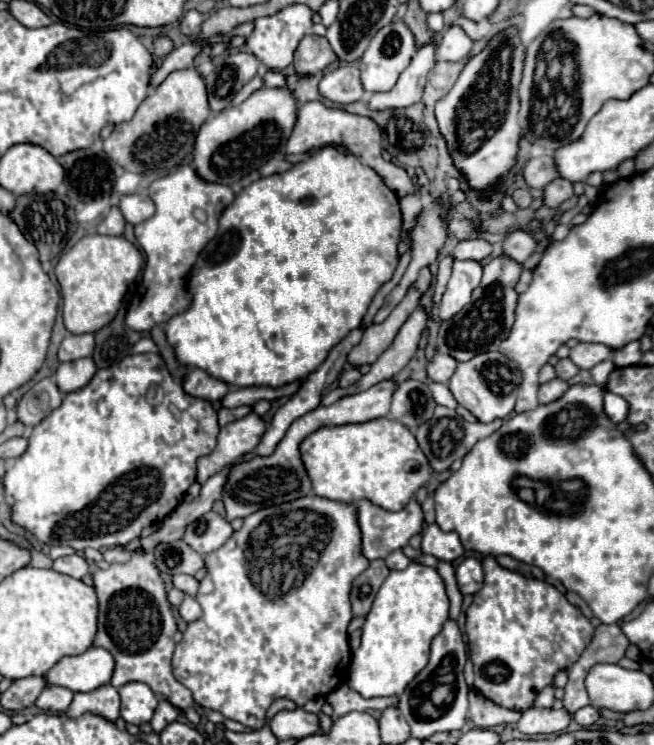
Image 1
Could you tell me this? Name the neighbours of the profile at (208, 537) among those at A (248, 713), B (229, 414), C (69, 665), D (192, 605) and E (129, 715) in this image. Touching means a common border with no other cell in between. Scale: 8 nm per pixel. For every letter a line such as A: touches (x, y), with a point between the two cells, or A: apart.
A: touches (220, 546)
B: apart
C: apart
D: apart
E: apart

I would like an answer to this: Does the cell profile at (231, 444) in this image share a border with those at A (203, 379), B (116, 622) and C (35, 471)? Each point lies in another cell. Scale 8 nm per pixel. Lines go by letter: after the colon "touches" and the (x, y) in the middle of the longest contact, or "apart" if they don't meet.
A: apart
B: touches (215, 475)
C: touches (206, 455)

